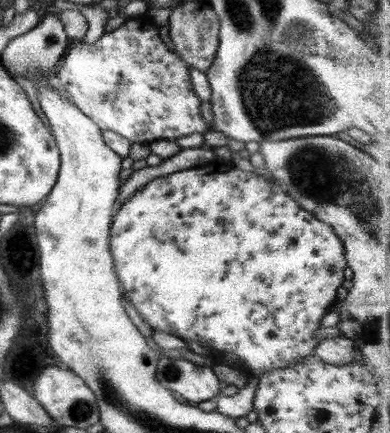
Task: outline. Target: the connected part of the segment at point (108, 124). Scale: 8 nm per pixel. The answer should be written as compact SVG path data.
M127 18L120 28L103 32L96 41L86 43L83 40L72 49L69 48L53 77L64 86L73 104L101 131L111 130L131 143L148 144L158 139L176 140L194 132L204 135L212 130L200 113L203 101L198 99L192 89L190 68L178 53L168 49L155 24L150 22L143 25L137 18Z

